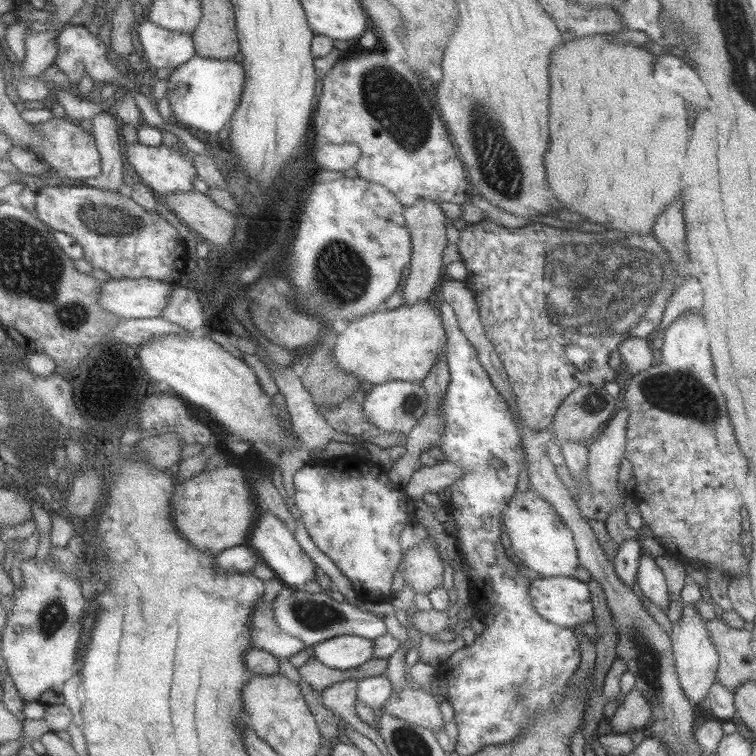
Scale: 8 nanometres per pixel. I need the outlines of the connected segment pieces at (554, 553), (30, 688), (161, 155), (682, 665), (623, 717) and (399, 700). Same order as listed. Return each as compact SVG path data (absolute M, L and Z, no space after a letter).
M525 489L520 493L514 492L509 502L506 502L502 519L513 554L528 569L538 572L543 577L574 575L578 560L572 532L558 517L553 507L533 489Z
M50 556L47 561L44 563L37 563L35 557L22 561L22 564L19 564L21 571L23 572L23 587L22 589L17 590L17 594L14 599L13 609L11 611L8 625L6 626L3 640L3 658L7 660L7 664L9 664L9 672L16 684L16 688L20 695L25 699L25 703L31 702L40 702L41 698L48 693L57 692L67 680L71 680L71 676L73 676L73 664L79 661L79 657L77 655L77 650L79 650L79 642L81 642L81 630L83 630L83 618L85 618L85 614L87 614L87 599L83 596L83 588L81 588L80 581L77 580L74 576L70 574L66 574L66 572L62 572L60 568L58 568L58 564L52 560Z
M137 142L126 144L125 158L134 176L141 178L141 182L151 187L160 197L175 194L175 192L194 190L193 179L198 177L198 171L189 151L185 154L178 152L177 149L172 150L165 145L147 146Z
M683 604L682 616L676 623L671 623L670 642L675 662L675 671L683 695L689 705L695 709L706 697L708 689L716 682L715 676L719 664L719 656L711 643L711 637L705 628L705 620L699 616L692 604Z
M636 689L629 690L623 701L619 702L615 714L607 721L609 728L615 734L630 733L634 730L645 729L651 718L649 705L643 695Z
M403 686L401 690L393 689L391 696L387 699L385 704L385 712L403 720L415 726L421 726L421 728L427 728L432 732L443 730L443 719L441 719L441 713L439 713L439 703L430 693L422 692L415 687Z

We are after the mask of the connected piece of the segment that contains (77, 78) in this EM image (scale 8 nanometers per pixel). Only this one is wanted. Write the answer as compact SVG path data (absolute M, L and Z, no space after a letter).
M87 22L80 25L67 24L64 30L59 33L56 38L59 54L56 60L56 65L69 75L72 89L85 78L90 76L94 82L103 82L116 84L121 87L121 82L127 82L125 77L128 75L128 70L125 68L116 68L107 52L111 51L109 39L104 34L93 34L87 28Z

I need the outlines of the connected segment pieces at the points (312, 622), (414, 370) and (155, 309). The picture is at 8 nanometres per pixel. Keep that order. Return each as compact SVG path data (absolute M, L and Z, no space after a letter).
M282 584L272 607L279 626L311 647L335 636L355 635L375 641L379 636L388 634L387 626L379 616L365 611L361 606L351 606L346 600L337 602L323 590L310 594L304 589Z
M425 303L402 304L394 310L368 313L341 327L332 358L345 372L372 385L393 380L423 381L439 353L446 350L446 336L439 312Z
M104 277L99 305L121 319L157 318L171 302L176 282L150 278L113 279Z

